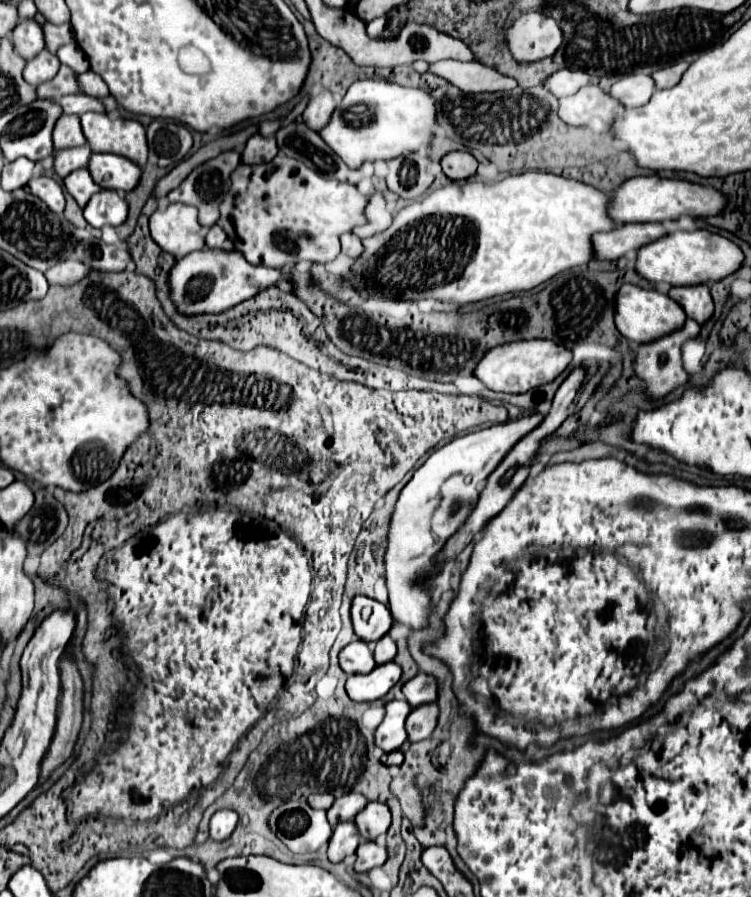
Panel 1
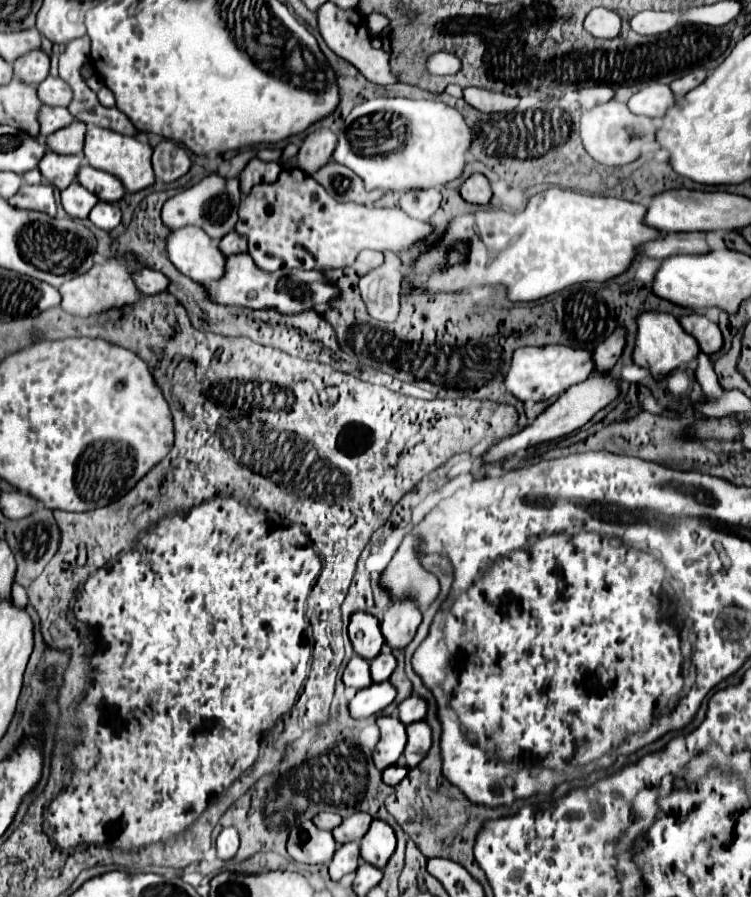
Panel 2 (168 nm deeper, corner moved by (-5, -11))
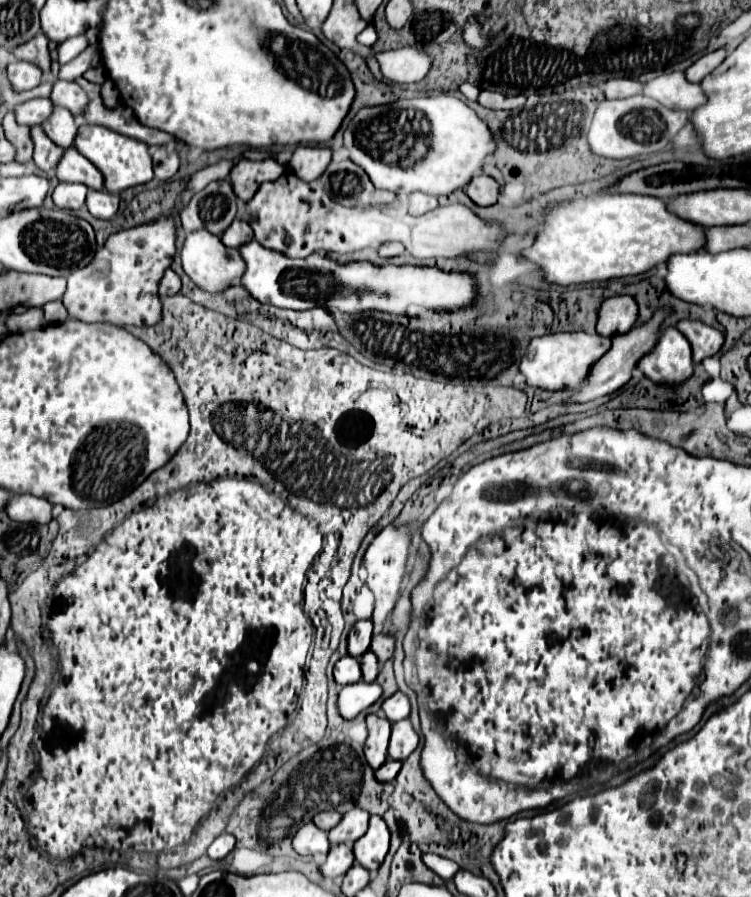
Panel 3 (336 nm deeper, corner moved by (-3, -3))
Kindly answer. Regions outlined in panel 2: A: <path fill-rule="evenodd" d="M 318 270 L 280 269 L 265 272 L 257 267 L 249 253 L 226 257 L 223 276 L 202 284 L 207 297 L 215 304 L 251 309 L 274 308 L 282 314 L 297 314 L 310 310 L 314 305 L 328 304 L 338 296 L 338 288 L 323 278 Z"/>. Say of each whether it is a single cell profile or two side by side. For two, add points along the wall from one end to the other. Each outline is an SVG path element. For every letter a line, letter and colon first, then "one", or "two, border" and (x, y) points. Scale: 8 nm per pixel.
A: one

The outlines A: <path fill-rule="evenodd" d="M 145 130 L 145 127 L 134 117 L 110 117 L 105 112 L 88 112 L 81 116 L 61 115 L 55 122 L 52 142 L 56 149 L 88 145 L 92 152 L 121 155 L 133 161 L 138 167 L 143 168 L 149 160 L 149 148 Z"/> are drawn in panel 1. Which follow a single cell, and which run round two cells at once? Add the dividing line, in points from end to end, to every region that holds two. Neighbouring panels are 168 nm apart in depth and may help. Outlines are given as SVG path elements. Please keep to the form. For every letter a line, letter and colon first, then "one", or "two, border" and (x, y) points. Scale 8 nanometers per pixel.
A: two, border (80, 116), (80, 128), (87, 144)

